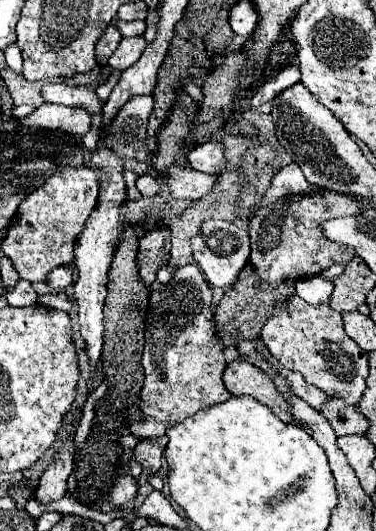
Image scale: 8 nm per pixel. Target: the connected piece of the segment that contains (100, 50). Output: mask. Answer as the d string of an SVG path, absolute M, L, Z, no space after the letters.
M110 25L110 27L106 29L106 33L104 33L104 35L98 39L98 43L96 43L96 61L98 61L98 65L106 65L108 57L116 51L120 39L122 39L122 37L120 37L118 29L116 29L114 25Z

